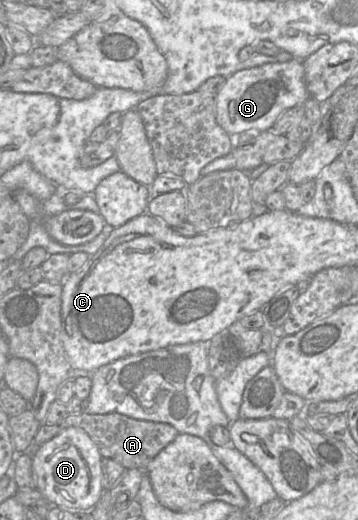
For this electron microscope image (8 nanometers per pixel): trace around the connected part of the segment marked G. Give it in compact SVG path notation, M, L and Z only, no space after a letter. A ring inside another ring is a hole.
M292 58L286 62L243 69L227 77L224 86L215 96L216 121L229 135L246 130L262 132L271 129L282 113L298 105L303 105L304 117L312 126L319 122L323 104L308 93L303 60Z

